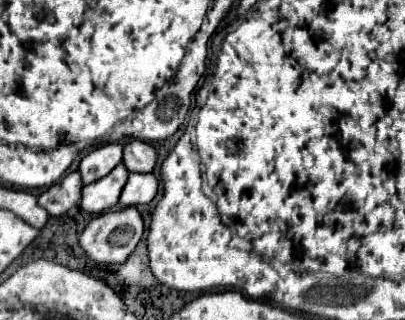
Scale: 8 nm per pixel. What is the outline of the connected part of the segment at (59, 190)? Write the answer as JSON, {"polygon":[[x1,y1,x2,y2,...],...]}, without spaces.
{"polygon":[[80,171,68,173,62,181,52,185,48,191,44,191,38,197,40,207,44,207,52,217,58,217,66,213,68,209,80,205,82,201,82,179]]}

